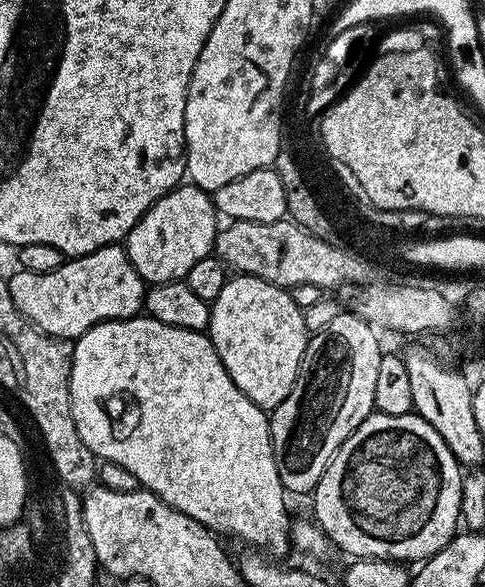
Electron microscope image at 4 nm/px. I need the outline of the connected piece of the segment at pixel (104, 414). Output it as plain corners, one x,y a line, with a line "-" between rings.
140,314
127,320
106,320
104,324
93,326
85,335
74,341
71,353
71,409
73,422
77,426
77,434
81,434
81,442
89,446
89,450
100,461
117,462
117,466
125,466
125,470
133,473
133,478
146,491
157,494
173,510
181,510
181,514
189,514
197,522
216,534
240,536
244,545
255,550
262,550
268,557
283,558
291,544
292,517
287,517
287,500
281,478
277,474
277,462
271,445
271,421
268,413
252,402
242,390
229,378
217,350
213,346
207,332
181,330
181,326
165,326
165,322
157,322
151,316

